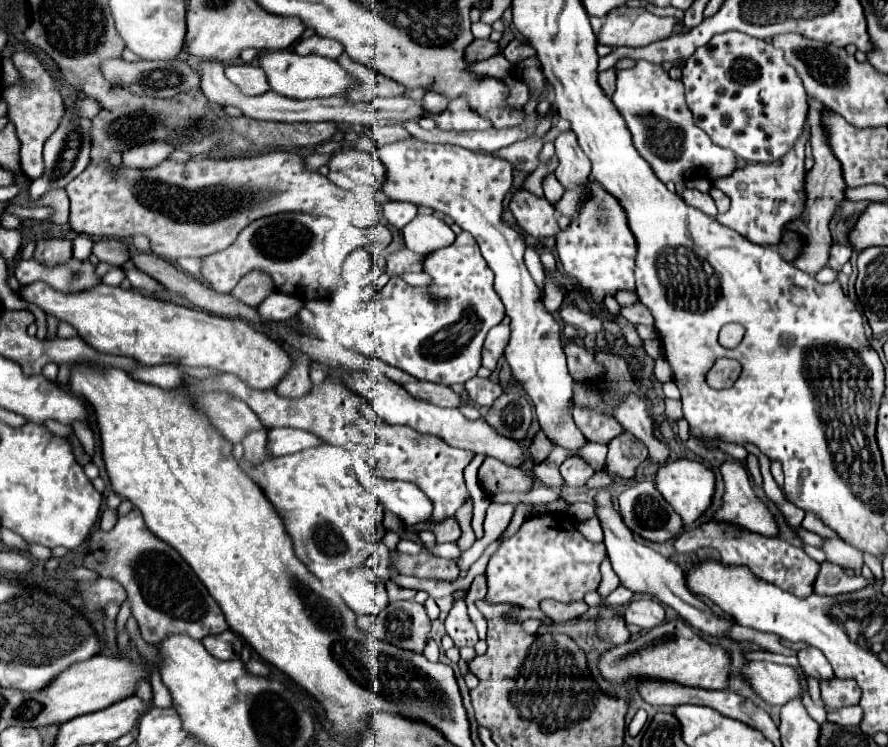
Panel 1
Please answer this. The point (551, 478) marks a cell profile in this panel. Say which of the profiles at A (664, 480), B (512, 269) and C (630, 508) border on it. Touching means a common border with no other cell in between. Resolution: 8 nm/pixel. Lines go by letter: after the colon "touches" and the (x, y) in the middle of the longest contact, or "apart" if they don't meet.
A: apart
B: touches (564, 447)
C: apart

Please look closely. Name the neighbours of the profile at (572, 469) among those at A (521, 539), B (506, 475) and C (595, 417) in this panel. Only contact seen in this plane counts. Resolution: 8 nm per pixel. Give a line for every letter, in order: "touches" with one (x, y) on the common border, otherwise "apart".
A: apart
B: apart
C: apart

